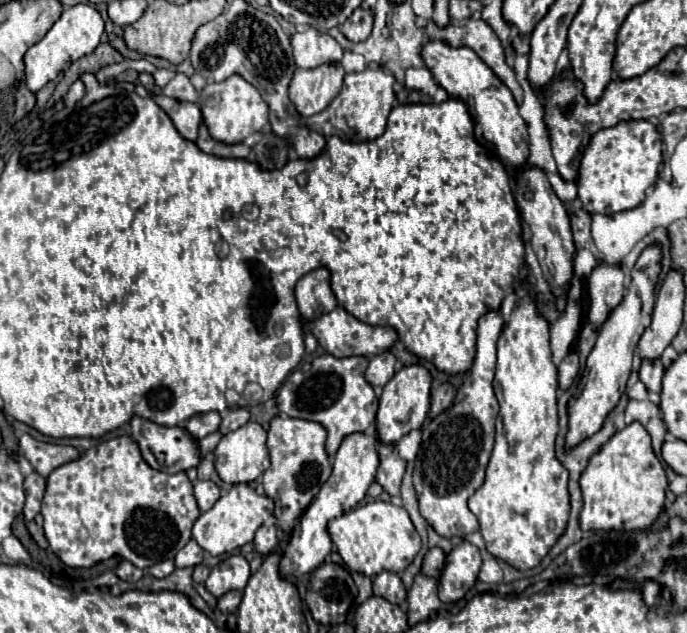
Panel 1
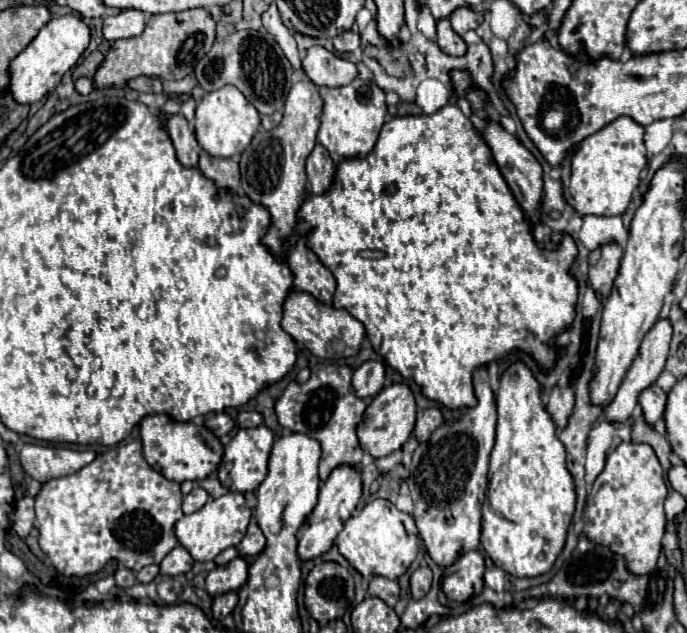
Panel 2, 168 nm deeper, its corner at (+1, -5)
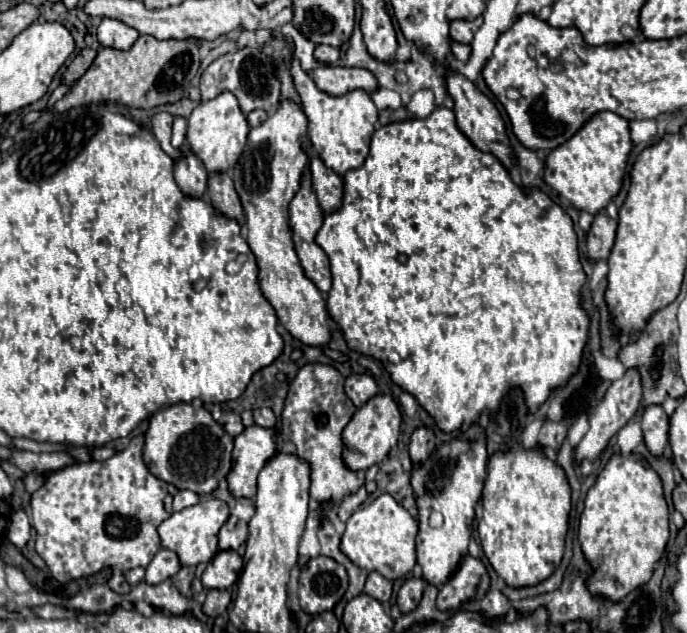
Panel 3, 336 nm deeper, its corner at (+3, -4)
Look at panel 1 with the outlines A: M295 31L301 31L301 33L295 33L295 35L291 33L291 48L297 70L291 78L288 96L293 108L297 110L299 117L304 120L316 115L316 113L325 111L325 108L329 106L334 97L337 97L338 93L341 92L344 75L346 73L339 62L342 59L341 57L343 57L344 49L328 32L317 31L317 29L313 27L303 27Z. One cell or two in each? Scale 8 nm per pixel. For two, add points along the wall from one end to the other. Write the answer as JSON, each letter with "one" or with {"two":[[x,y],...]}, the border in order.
{"A":{"two":[[338,63],[323,63],[314,68],[297,69]]}}

